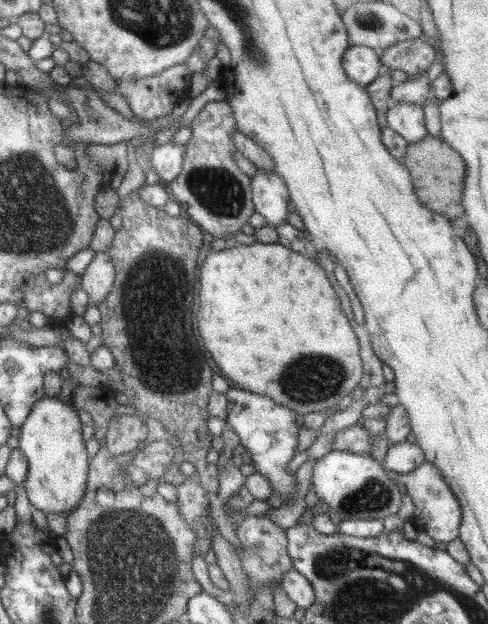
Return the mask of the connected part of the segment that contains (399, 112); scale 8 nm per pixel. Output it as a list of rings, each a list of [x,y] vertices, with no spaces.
[[[393,102],[386,112],[386,126],[408,143],[419,142],[427,134],[423,123],[423,109],[419,104]]]

